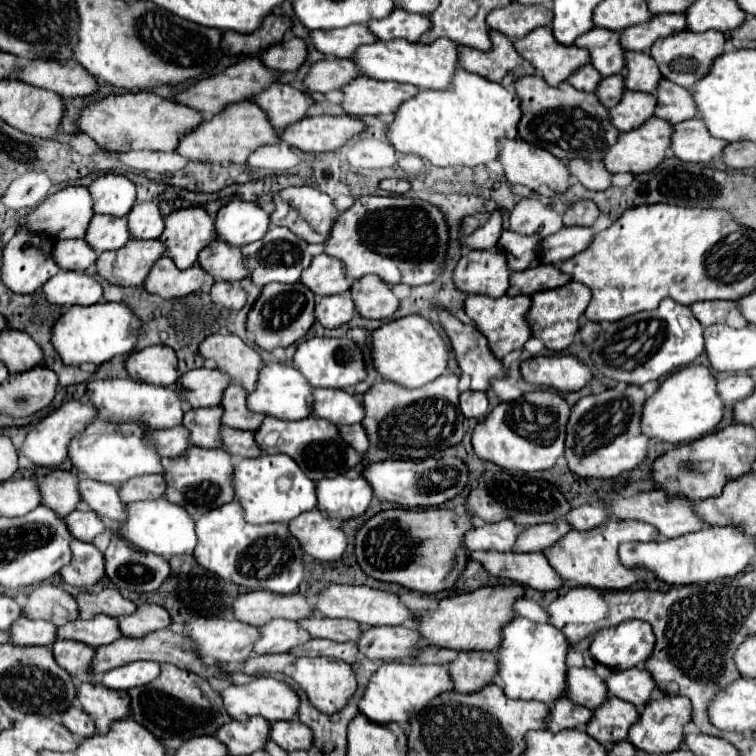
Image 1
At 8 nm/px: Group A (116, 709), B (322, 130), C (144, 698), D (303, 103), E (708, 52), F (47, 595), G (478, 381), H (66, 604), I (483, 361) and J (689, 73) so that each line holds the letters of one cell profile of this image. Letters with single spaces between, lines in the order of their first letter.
A
B
C
D
E J
F H
G I

